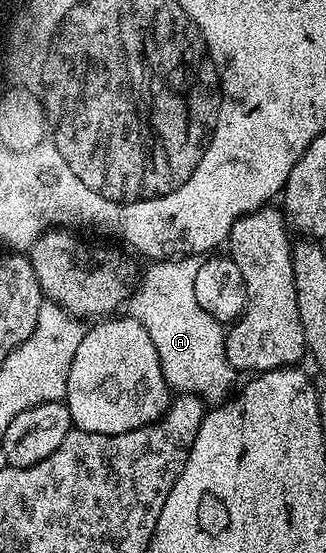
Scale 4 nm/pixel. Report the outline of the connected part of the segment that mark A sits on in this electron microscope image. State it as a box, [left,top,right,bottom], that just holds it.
[128,256,236,404]

